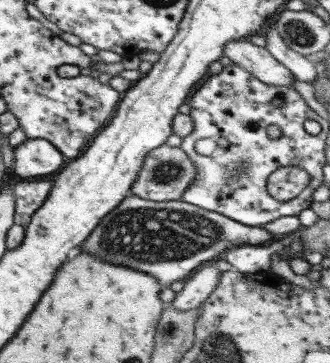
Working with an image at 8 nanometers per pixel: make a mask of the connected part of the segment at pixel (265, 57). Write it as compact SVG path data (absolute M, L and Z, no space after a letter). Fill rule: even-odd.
M236 39L223 46L223 55L264 84L293 89L291 84L294 76L264 47L256 46L249 40Z

